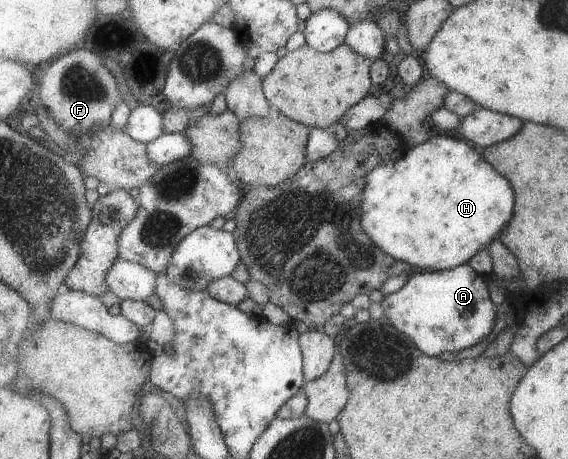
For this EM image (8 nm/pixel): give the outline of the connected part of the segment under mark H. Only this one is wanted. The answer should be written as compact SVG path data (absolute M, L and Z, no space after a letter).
M435 135L423 144L409 147L409 150L399 160L381 164L367 176L367 186L363 192L363 202L361 202L361 216L365 232L371 236L371 240L375 240L375 244L379 248L383 248L383 252L387 252L399 261L411 264L419 271L446 271L468 263L473 256L477 256L479 252L486 249L495 240L495 236L505 228L505 224L509 224L509 220L513 216L513 206L515 206L515 194L513 194L509 180L505 176L501 176L495 170L494 165L485 160L483 154L476 153L475 148L469 146L465 139Z

